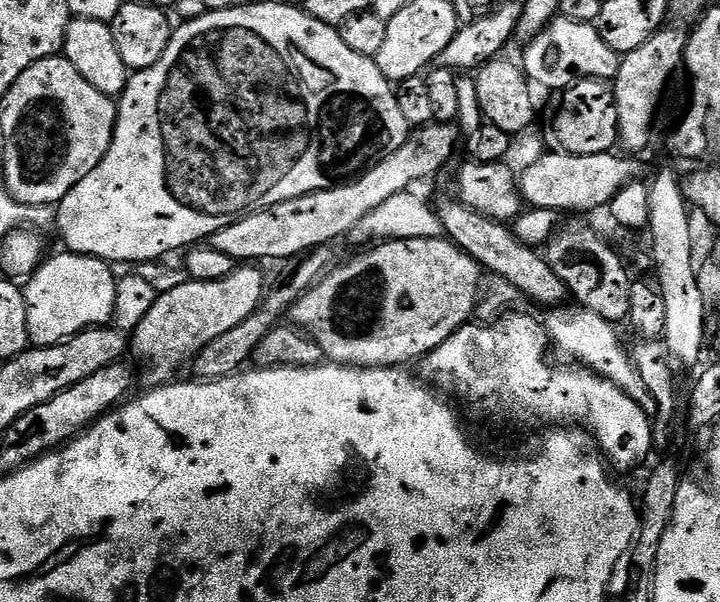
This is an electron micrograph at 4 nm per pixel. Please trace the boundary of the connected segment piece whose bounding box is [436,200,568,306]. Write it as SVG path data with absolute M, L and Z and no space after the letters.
M456 200L438 204L436 209L443 233L475 258L485 271L490 270L491 275L505 279L516 287L523 297L530 296L540 304L556 306L566 300L567 285L558 278L547 259L536 253L539 251L533 247L521 243L507 225L491 220Z

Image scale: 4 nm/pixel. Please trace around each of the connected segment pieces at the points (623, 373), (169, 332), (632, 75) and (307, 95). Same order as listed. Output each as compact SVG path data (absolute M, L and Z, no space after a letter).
M577 304L567 306L551 309L548 320L546 319L549 341L553 351L557 352L561 357L558 358L570 364L588 367L596 375L614 382L647 414L649 419L655 419L659 415L657 403L654 396L650 394L650 390L646 388L646 384L642 380L640 373L638 373L635 364L632 363L632 357L627 347L622 346L622 342L616 332L617 325L602 318L589 308Z
M240 266L221 280L185 279L185 284L176 284L157 295L150 314L138 322L130 336L130 352L142 363L148 364L148 376L153 385L159 386L173 379L172 371L179 364L187 365L206 342L214 342L226 330L238 326L254 310L266 295L264 276L256 266Z
M671 26L656 32L649 40L642 42L638 50L627 53L620 61L620 69L614 78L616 84L616 124L620 127L618 140L629 148L632 154L640 154L652 140L652 123L660 108L660 99L672 80L672 75L685 63L685 52L689 45L687 35L675 32Z
M244 2L238 8L218 8L205 11L204 15L193 20L183 21L179 26L181 28L177 27L173 31L161 60L154 62L154 66L141 68L131 73L129 82L124 87L124 93L118 98L116 129L112 135L110 150L102 158L100 165L92 170L86 178L82 178L82 182L78 182L78 186L74 186L74 190L70 190L70 194L66 194L66 198L60 201L55 209L55 212L57 211L56 228L64 235L63 247L67 251L75 252L77 256L94 256L97 260L105 262L117 260L120 264L144 264L147 260L156 260L159 256L166 255L167 252L176 252L179 248L185 247L184 249L187 249L189 246L199 245L215 235L216 232L231 224L238 223L239 220L251 215L253 212L260 212L264 209L272 208L278 203L284 203L287 200L296 199L302 195L310 195L312 192L326 191L328 188L336 188L356 180L365 170L372 169L384 157L391 155L394 151L398 151L409 138L410 129L406 118L402 118L402 110L398 107L398 98L396 97L393 81L387 80L382 74L382 70L378 70L373 57L354 54L354 50L350 50L350 46L346 46L346 42L342 42L339 31L333 25L326 22L318 22L318 18L309 16L303 7L296 5L295 8L292 4L248 4L248 2Z

